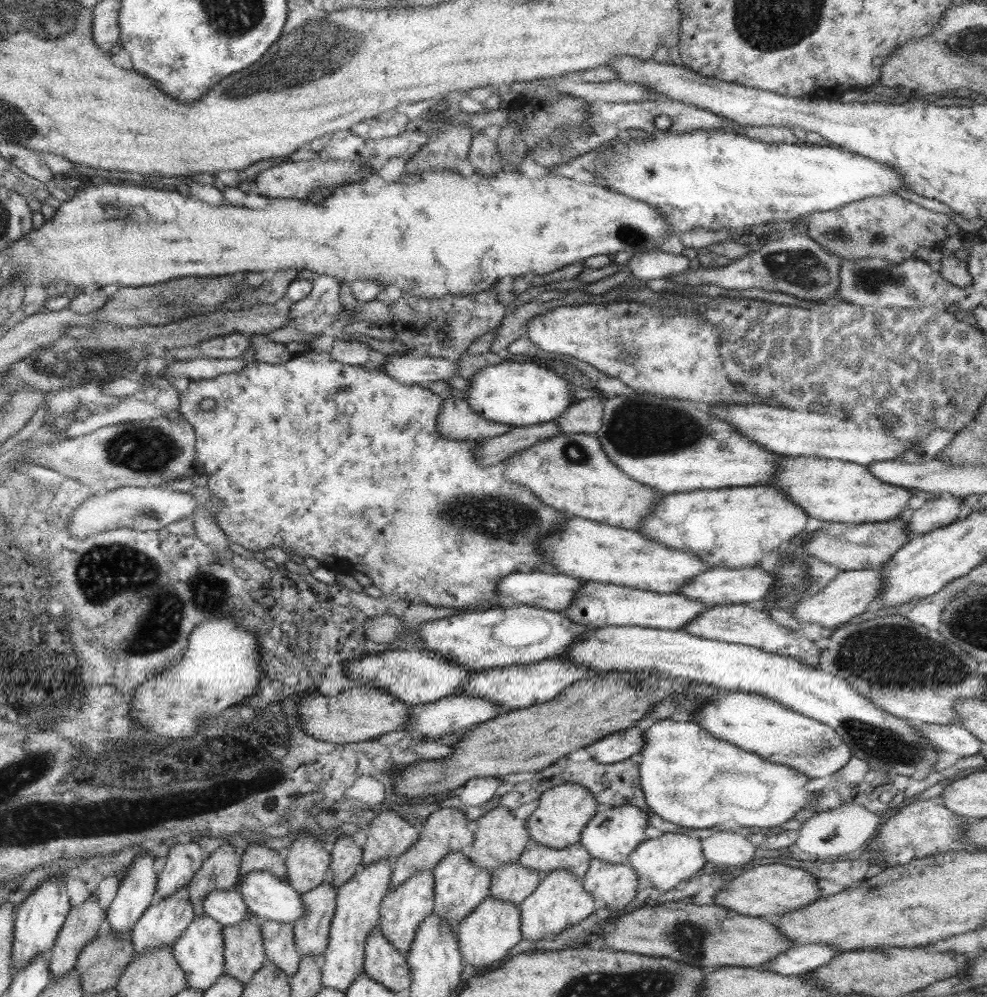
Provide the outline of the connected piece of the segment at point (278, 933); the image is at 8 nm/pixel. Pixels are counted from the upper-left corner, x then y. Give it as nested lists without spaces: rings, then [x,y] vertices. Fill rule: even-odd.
[[[261,919],[259,925],[267,958],[288,976],[288,980],[292,980],[301,959],[295,945],[293,925],[268,919]]]

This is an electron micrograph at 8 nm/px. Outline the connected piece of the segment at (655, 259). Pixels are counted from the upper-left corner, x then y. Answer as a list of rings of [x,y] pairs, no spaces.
[[[659,249],[632,255],[629,262],[631,273],[638,280],[666,278],[686,271],[688,267],[689,260],[684,255],[674,255]]]

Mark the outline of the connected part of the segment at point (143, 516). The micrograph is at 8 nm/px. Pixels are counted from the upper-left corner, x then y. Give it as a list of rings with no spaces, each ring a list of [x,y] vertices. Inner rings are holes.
[[[120,487],[104,495],[92,495],[92,498],[88,498],[88,502],[76,508],[70,522],[70,532],[72,536],[80,536],[80,538],[118,530],[118,528],[154,532],[171,523],[186,519],[189,515],[193,515],[195,509],[195,499],[189,493],[164,490],[160,487]]]

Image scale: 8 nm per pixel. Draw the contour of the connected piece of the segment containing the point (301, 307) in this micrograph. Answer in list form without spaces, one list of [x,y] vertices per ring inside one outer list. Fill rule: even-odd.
[[[319,275],[316,281],[313,282],[312,291],[306,298],[298,302],[285,301],[284,303],[288,304],[289,308],[288,325],[295,326],[305,335],[323,333],[324,328],[336,321],[337,314],[344,309],[342,303],[340,303],[340,285],[341,282],[333,276]]]

